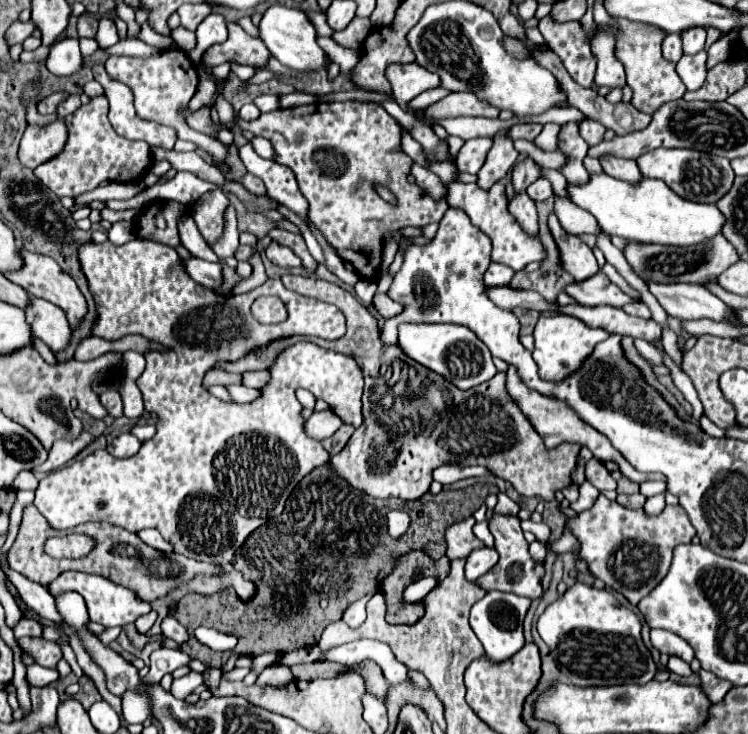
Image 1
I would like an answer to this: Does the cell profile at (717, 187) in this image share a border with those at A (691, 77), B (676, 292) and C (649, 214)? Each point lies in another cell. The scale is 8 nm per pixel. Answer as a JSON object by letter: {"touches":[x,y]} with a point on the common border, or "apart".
{"A":"apart","B":"apart","C":{"touches":[676,193]}}

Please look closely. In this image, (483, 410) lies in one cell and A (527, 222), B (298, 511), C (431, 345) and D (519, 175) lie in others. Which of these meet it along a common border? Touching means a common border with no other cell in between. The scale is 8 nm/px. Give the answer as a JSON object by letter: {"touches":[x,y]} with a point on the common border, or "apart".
{"A":"apart","B":{"touches":[367,493]},"C":{"touches":[440,374]},"D":"apart"}

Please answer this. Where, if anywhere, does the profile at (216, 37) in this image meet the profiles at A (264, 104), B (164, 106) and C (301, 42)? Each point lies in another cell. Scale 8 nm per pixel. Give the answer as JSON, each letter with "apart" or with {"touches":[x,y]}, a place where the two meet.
{"A":"apart","B":{"touches":[191,59]},"C":"apart"}

